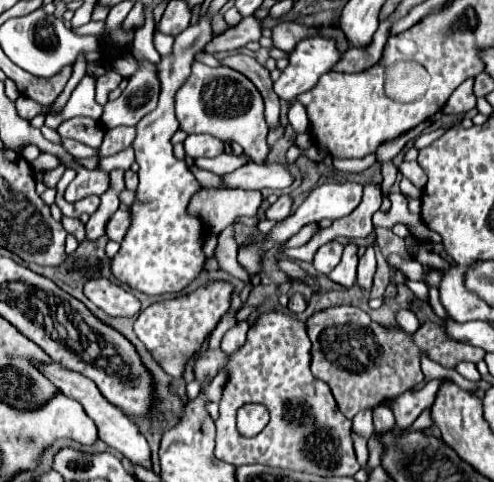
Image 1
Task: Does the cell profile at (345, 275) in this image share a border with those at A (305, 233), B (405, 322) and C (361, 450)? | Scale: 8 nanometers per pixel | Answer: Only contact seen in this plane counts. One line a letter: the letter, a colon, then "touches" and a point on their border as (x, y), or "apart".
A: apart
B: apart
C: apart

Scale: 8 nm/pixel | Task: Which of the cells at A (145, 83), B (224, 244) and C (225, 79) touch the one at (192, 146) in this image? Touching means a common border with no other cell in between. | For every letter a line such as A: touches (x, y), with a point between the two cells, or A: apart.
A: apart
B: apart
C: touches (209, 134)

